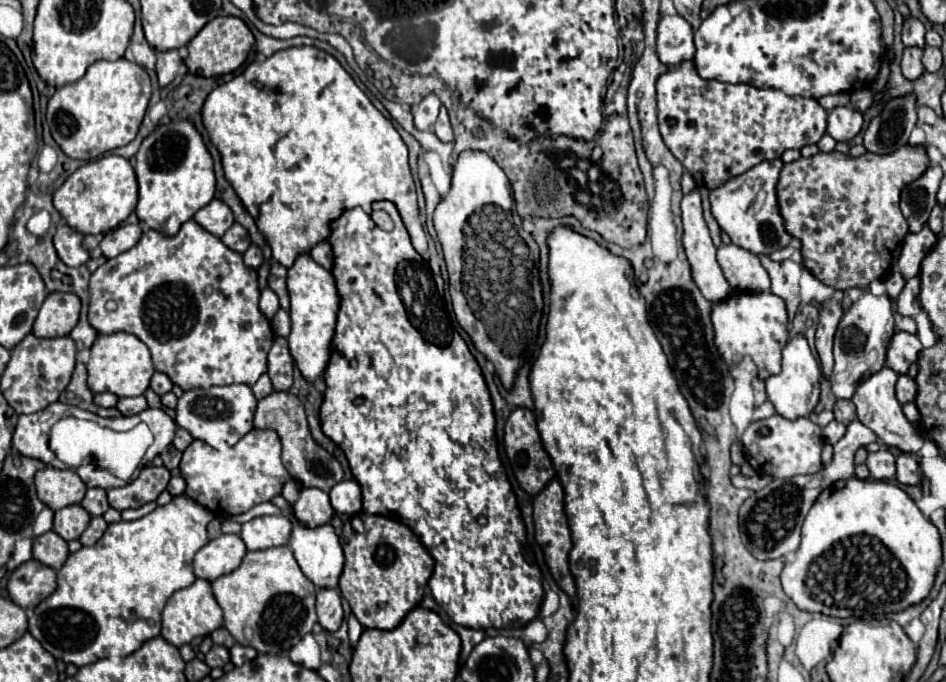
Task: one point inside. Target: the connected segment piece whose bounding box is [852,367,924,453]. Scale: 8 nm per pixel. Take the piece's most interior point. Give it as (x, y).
(884, 416)

